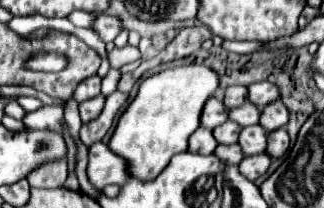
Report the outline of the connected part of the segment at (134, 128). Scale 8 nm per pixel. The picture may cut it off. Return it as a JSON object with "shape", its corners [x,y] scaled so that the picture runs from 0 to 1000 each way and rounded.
{"shape":[[[633,308],[515,327],[454,365],[435,394],[417,481],[367,567],[336,712],[398,779],[410,856],[472,865],[540,740],[577,721],[583,654],[620,596],[620,529],[670,423],[676,356]]]}

